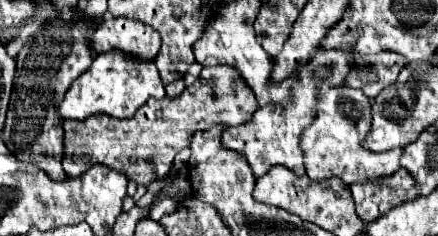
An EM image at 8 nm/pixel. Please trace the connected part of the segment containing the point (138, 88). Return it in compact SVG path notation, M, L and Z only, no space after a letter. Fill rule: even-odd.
M111 50L111 54L97 54L95 62L87 72L83 72L67 90L63 102L59 104L59 114L71 120L85 120L93 114L109 114L115 118L131 118L143 102L149 98L163 98L165 88L161 84L155 62L135 62L119 50Z

